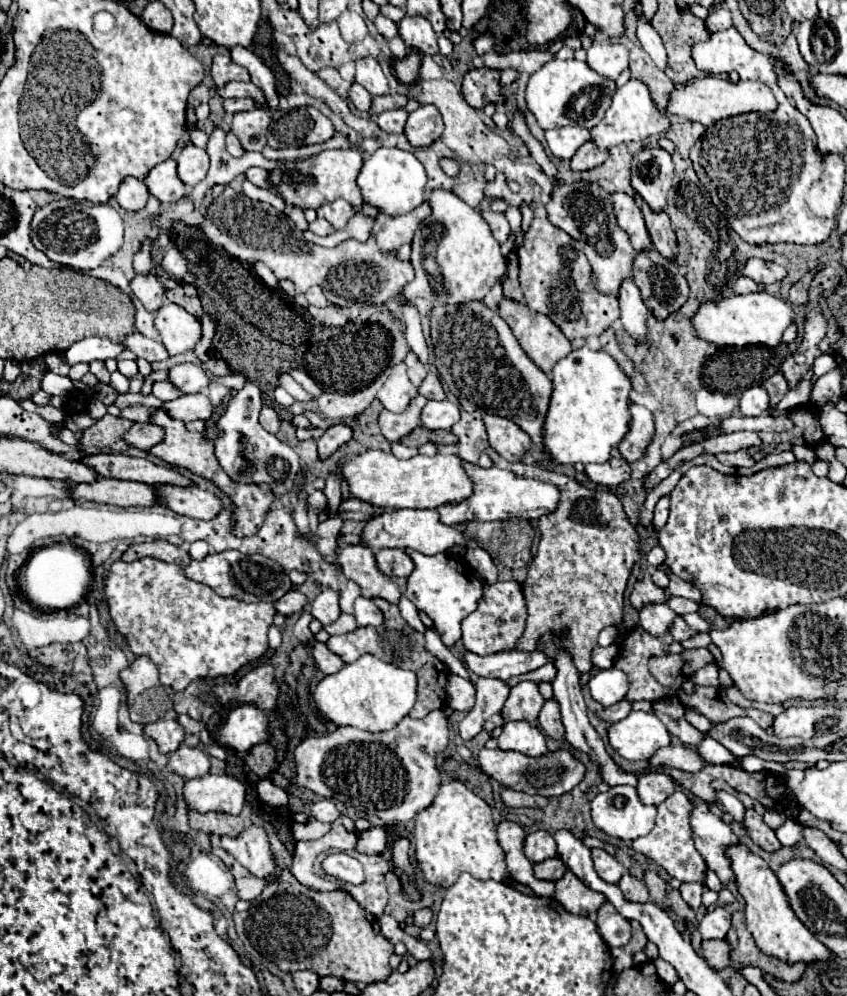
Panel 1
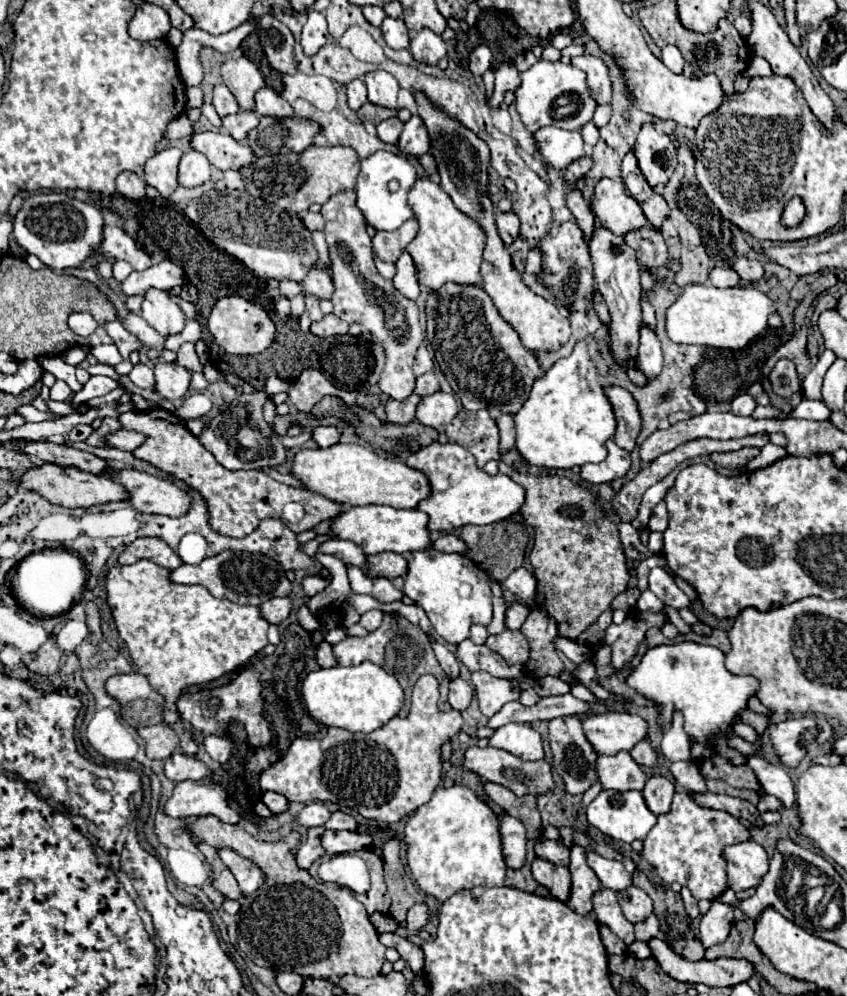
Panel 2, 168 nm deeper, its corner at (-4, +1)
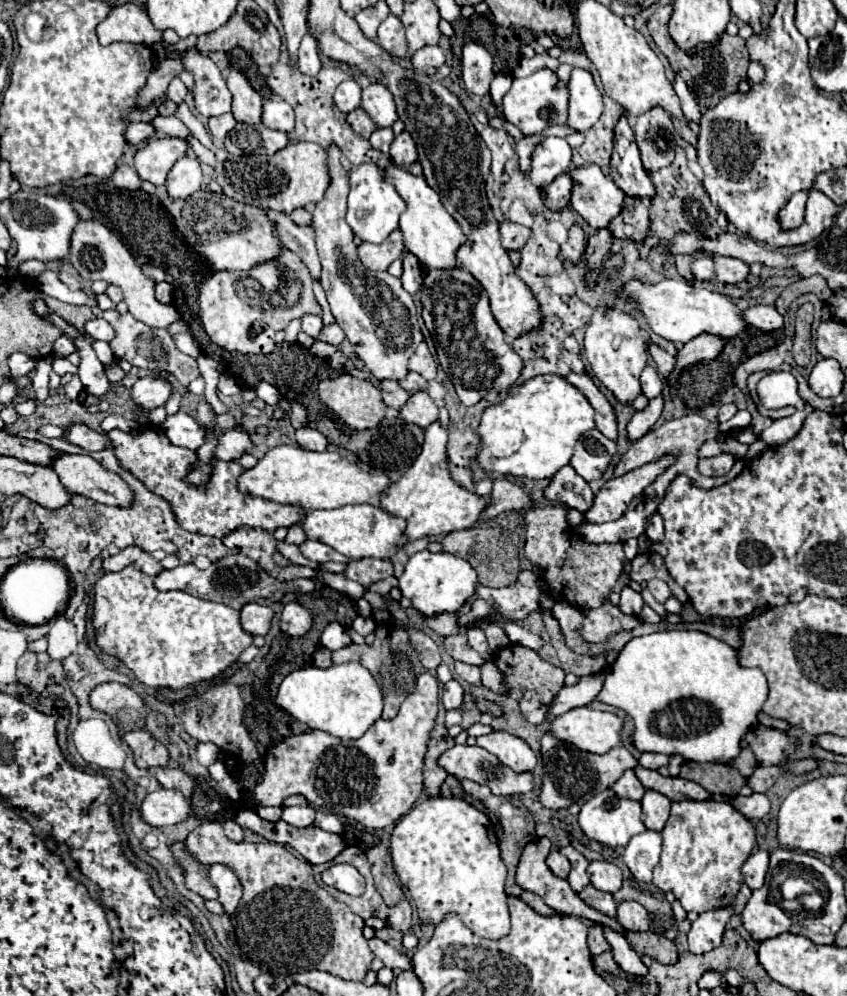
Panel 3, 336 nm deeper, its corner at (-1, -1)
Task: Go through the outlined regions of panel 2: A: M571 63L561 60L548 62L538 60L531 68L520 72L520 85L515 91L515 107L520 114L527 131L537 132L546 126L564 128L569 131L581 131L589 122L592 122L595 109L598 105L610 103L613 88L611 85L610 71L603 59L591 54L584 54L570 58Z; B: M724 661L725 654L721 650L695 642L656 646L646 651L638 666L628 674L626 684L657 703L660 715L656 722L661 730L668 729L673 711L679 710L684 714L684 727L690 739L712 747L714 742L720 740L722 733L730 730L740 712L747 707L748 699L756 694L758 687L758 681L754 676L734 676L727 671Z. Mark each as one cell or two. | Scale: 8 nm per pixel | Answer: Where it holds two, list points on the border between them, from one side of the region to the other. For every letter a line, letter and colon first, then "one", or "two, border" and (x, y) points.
A: two, border (571, 63), (579, 67), (586, 75), (586, 83), (597, 105)
B: one

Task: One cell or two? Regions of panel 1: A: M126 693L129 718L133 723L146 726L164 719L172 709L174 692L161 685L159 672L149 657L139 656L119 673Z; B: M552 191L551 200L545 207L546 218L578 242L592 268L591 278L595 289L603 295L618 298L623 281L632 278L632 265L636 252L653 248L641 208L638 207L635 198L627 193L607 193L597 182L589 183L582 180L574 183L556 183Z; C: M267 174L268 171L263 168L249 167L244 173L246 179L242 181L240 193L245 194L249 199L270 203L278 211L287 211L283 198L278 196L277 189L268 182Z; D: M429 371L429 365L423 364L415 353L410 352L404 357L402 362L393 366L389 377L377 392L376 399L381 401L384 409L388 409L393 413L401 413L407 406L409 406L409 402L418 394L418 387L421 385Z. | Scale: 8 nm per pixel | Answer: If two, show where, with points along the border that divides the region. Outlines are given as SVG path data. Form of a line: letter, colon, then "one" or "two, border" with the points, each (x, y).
A: one
B: two, border (608, 193), (607, 199), (614, 213), (616, 223), (626, 234), (627, 240), (635, 252)
C: two, border (246, 178), (254, 185), (267, 188), (277, 194)
D: two, border (404, 359), (408, 378), (417, 387)

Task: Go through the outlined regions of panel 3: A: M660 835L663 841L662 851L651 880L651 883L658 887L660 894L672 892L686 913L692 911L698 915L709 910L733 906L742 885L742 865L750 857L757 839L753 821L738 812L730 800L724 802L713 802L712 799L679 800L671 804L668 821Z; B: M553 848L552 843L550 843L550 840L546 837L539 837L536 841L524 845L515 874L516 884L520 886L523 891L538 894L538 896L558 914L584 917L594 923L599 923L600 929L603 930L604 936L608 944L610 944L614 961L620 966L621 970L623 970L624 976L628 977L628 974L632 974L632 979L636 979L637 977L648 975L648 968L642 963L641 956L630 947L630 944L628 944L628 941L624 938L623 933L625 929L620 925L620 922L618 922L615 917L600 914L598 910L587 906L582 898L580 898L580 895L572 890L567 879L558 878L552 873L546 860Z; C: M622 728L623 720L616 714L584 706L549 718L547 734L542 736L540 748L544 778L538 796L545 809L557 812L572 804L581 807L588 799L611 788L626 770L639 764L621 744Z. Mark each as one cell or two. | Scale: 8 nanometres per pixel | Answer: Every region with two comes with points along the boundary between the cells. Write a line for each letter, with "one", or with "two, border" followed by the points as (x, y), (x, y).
A: one
B: two, border (599, 924), (603, 923), (622, 934)
C: two, border (547, 734), (550, 733), (585, 751), (598, 754), (604, 753), (620, 743)

